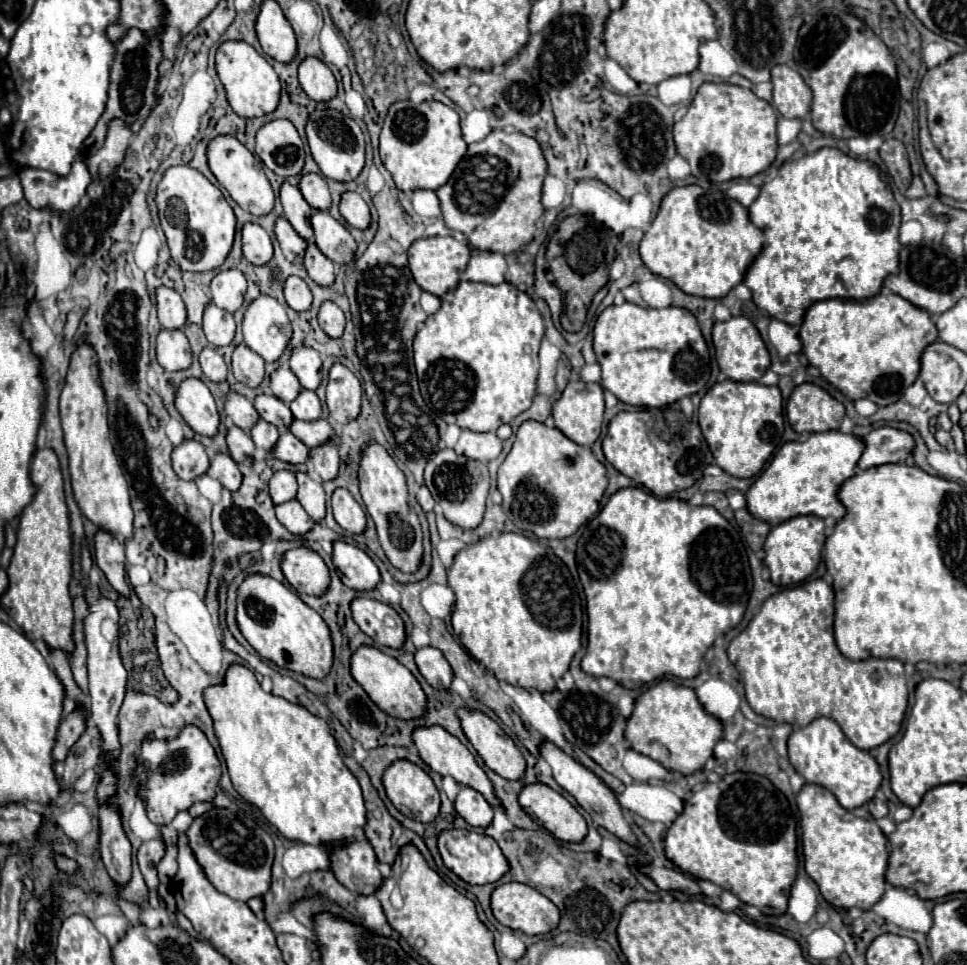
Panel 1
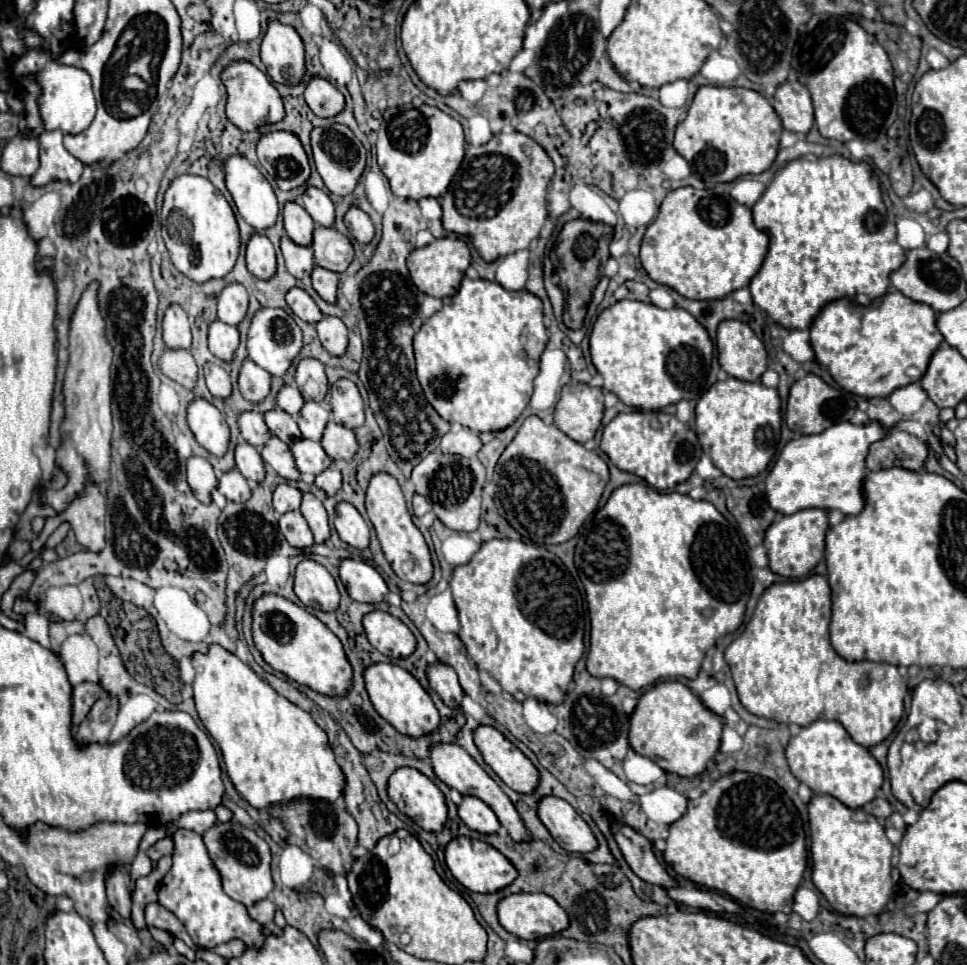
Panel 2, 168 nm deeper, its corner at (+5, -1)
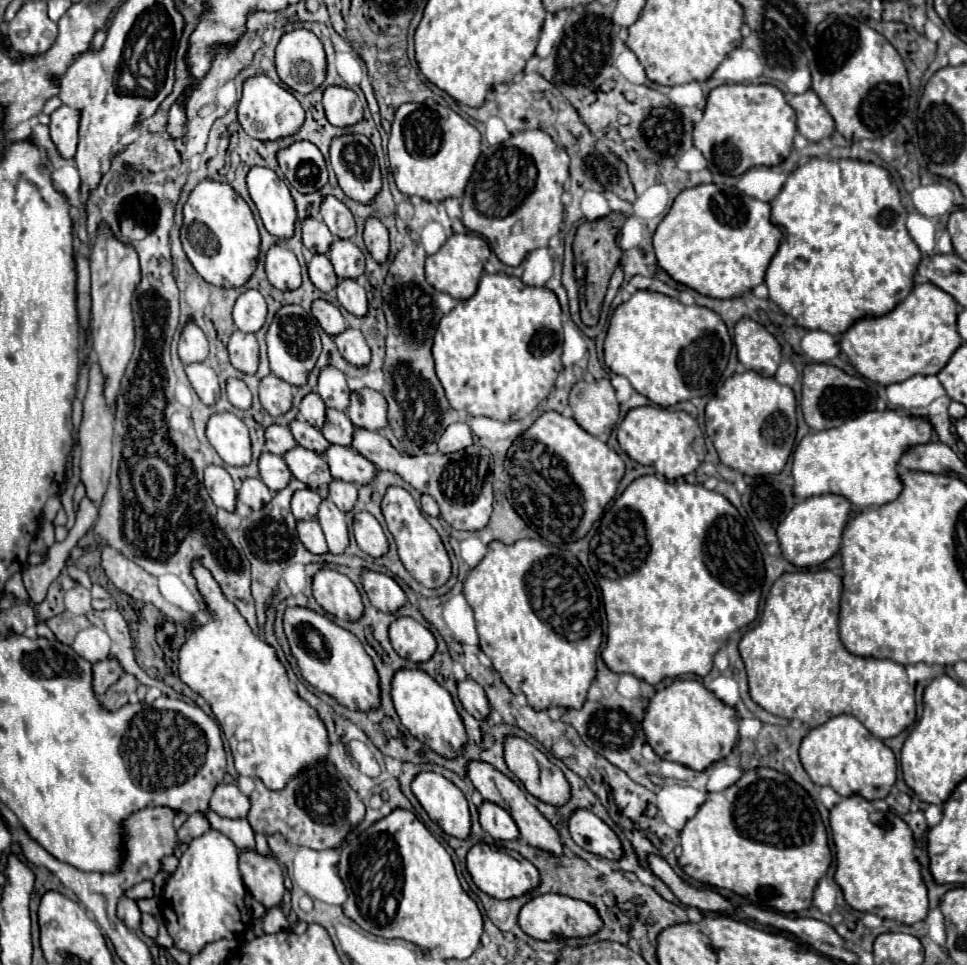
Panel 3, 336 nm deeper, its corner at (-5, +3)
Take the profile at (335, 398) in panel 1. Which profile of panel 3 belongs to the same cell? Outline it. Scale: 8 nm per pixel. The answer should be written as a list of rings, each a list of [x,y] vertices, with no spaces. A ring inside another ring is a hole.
[[[360,388],[350,394],[350,408],[346,410],[354,426],[366,430],[382,430],[388,424],[386,398],[370,388]]]

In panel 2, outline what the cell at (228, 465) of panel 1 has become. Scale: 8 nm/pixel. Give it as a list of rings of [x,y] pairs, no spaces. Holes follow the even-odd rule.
[[[236,468],[224,472],[218,478],[218,490],[232,502],[246,502],[250,498],[250,484]]]

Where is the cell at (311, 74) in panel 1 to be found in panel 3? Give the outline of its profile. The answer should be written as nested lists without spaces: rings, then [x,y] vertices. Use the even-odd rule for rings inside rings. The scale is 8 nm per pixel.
[[[328,86],[324,92],[322,104],[326,110],[326,118],[332,126],[346,128],[346,126],[358,124],[364,118],[362,102],[350,88]]]

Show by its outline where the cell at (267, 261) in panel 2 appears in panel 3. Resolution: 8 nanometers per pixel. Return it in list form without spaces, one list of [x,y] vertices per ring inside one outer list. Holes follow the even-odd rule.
[[[274,244],[266,254],[266,274],[270,284],[278,290],[296,290],[302,282],[296,256],[280,244]]]

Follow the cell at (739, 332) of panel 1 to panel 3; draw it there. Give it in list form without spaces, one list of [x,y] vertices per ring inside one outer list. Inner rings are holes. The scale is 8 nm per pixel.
[[[742,318],[734,330],[734,344],[738,350],[738,360],[746,370],[754,370],[758,374],[774,376],[780,356],[778,340],[758,322],[750,318]]]

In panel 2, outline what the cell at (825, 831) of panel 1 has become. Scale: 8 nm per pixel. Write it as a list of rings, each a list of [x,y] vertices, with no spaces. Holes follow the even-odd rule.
[[[814,794],[808,802],[812,882],[836,912],[860,918],[868,914],[878,916],[886,910],[888,898],[898,890],[890,880],[894,846],[874,816],[868,814],[866,820],[856,822],[852,814],[854,810],[828,794]]]

